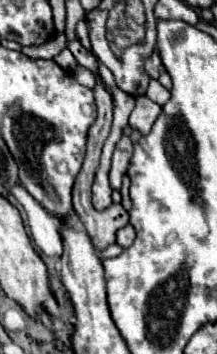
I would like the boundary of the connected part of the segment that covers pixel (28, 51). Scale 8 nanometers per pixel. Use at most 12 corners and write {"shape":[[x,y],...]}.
{"shape":[[64,33],[42,45],[24,47],[30,59],[52,59],[64,49]]}

